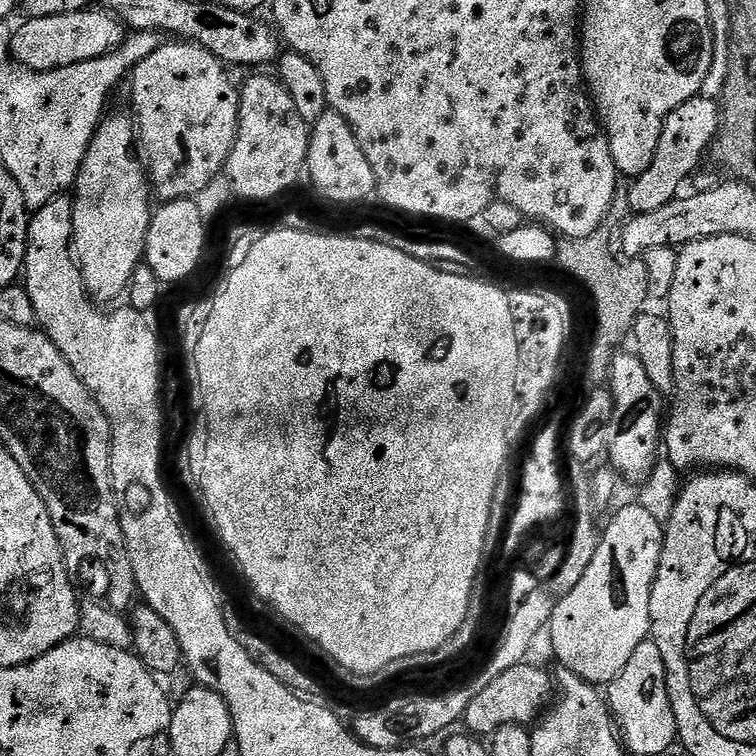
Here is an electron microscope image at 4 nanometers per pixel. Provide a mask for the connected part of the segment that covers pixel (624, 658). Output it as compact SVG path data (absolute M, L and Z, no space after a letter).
M638 502L618 509L612 521L603 525L600 545L590 566L586 566L586 574L582 574L582 582L578 582L570 594L556 600L556 608L548 622L546 636L552 639L552 652L560 659L560 668L578 674L578 678L591 684L607 686L614 678L618 678L618 674L622 674L634 650L638 650L638 646L649 639L652 630L650 594L664 549L664 529L665 525L660 524L658 518L653 518L647 510L642 510Z

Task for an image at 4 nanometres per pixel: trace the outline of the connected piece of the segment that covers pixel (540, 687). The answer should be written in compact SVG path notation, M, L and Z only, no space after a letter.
M525 662L506 670L506 674L498 674L498 678L488 683L464 711L462 724L463 727L469 728L465 728L469 733L480 738L491 737L492 733L497 732L502 726L511 724L528 726L539 721L542 713L549 707L553 696L553 677L547 676L542 669L535 668L532 662Z

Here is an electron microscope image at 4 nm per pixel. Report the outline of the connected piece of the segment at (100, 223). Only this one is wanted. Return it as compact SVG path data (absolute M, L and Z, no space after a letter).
M109 115L97 128L74 185L74 252L88 295L108 306L125 295L134 270L144 260L144 243L154 211L153 193L141 157L132 153L138 132L133 121Z

